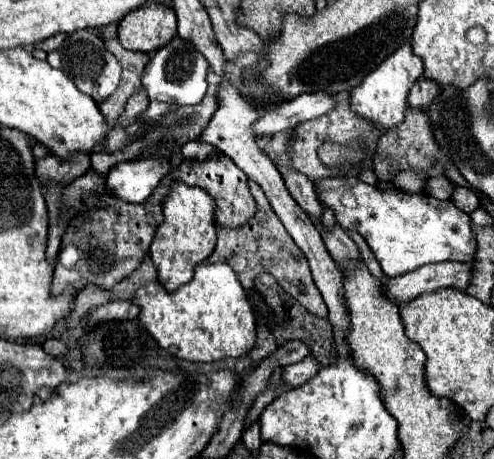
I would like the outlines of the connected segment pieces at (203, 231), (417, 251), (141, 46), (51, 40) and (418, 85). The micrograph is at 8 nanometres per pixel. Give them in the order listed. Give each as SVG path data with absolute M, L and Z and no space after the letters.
M182 181L170 183L170 191L164 197L162 213L164 221L158 225L154 241L150 245L150 257L158 269L158 279L168 291L176 291L188 283L194 275L194 267L200 265L216 247L216 219L214 201L206 191L188 187Z
M354 175L320 179L316 183L320 201L326 203L344 229L358 231L382 265L386 277L398 277L428 263L462 261L472 263L478 243L468 213L452 201L438 201L432 195L382 191Z
M144 3L130 11L118 25L118 41L124 49L150 53L176 37L176 15L170 5Z
M56 33L54 37L48 37L46 41L40 41L40 43L36 43L34 47L36 49L42 49L42 51L54 51L54 49L58 49L60 45L62 45L62 41L66 39L66 33Z
M418 77L414 87L410 89L410 95L408 95L408 103L412 107L418 107L418 109L426 109L428 103L432 103L432 99L438 95L440 91L440 85L428 77Z

